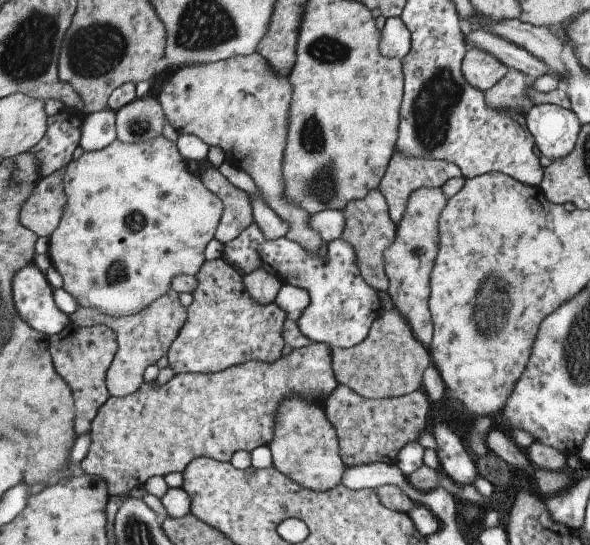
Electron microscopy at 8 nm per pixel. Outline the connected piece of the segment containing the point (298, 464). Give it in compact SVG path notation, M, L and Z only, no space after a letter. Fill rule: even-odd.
M298 395L286 397L275 412L273 439L267 447L273 467L308 490L324 492L342 484L347 466L340 456L336 431L327 419L324 400L307 401Z

